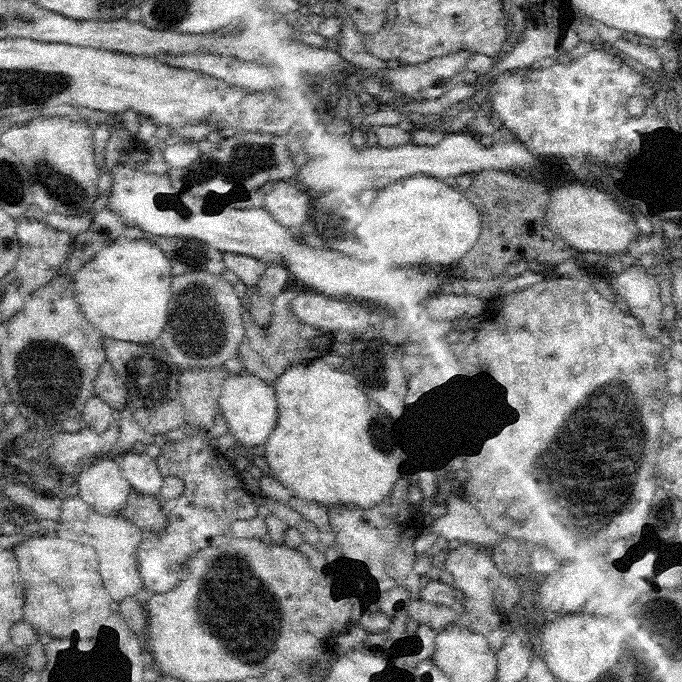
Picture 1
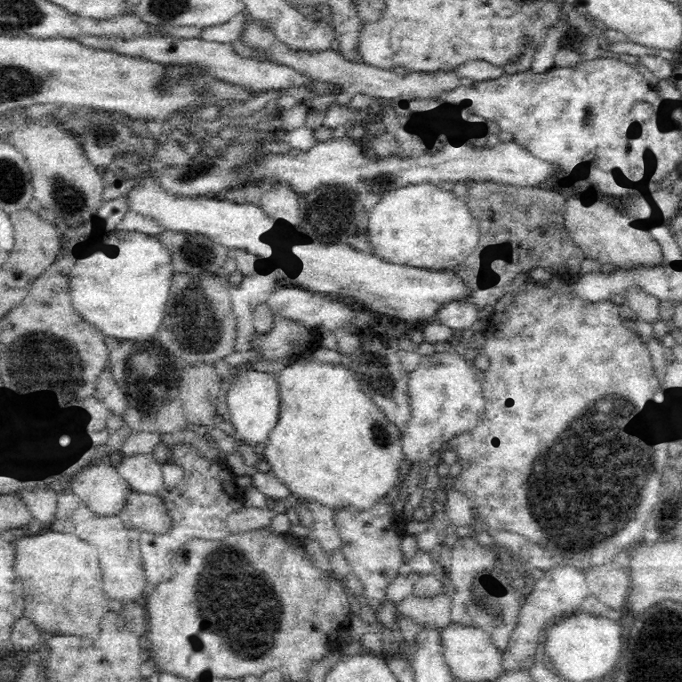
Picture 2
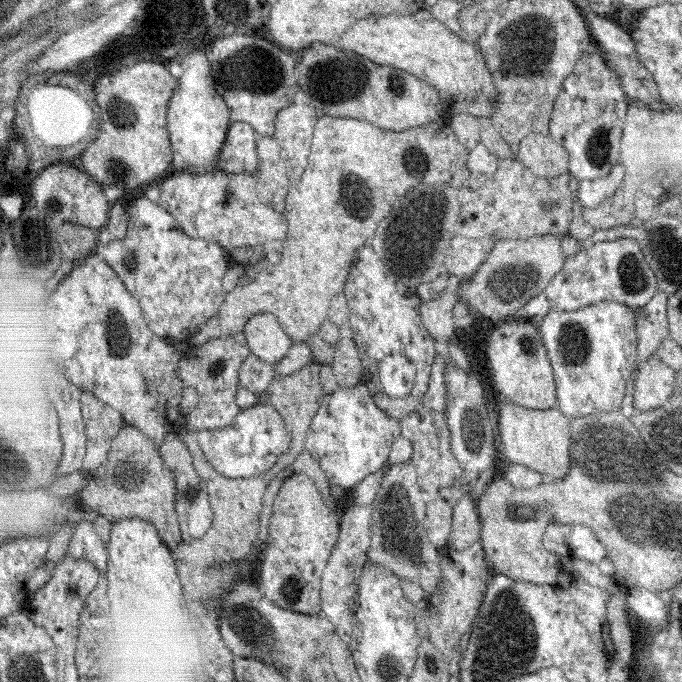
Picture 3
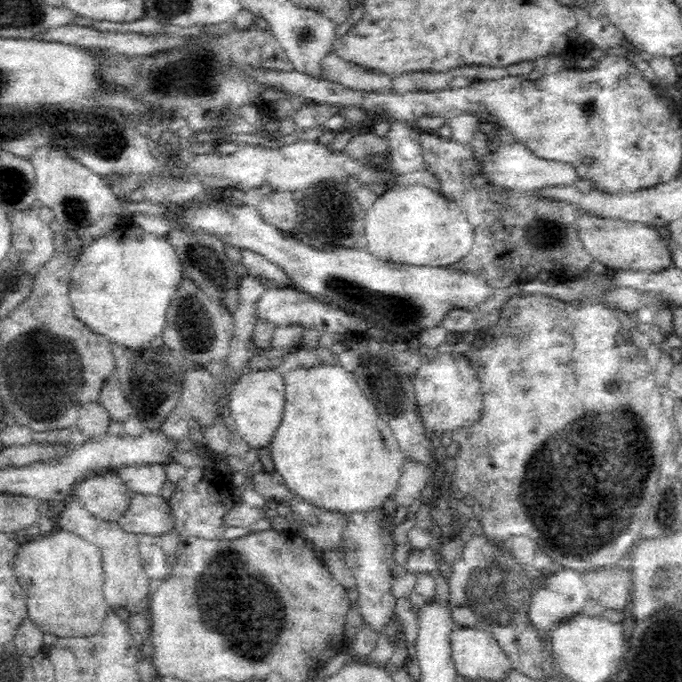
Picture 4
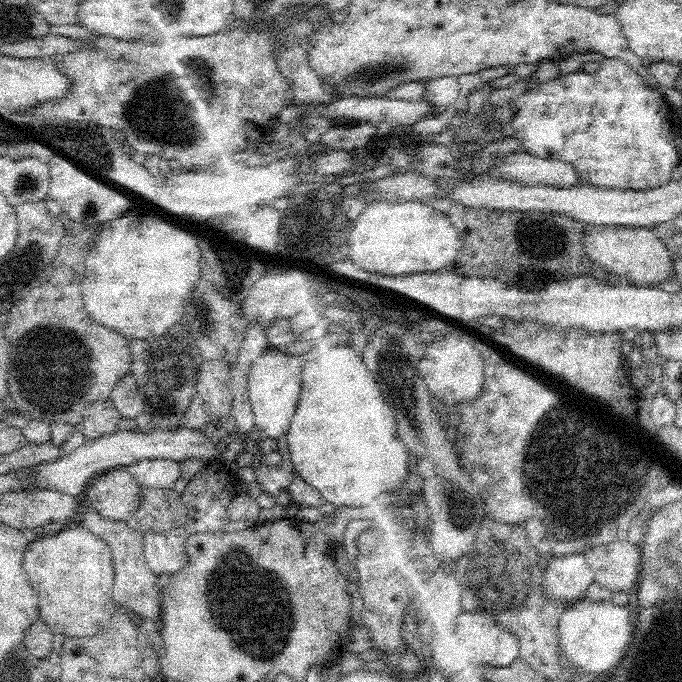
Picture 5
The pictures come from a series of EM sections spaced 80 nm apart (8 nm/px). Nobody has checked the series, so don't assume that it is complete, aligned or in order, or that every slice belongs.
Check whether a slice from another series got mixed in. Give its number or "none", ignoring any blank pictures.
3

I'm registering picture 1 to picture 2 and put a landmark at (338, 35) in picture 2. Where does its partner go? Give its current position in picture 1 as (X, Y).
(335, 30)

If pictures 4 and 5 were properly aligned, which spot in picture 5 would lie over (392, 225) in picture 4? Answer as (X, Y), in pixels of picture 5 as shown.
(382, 233)

